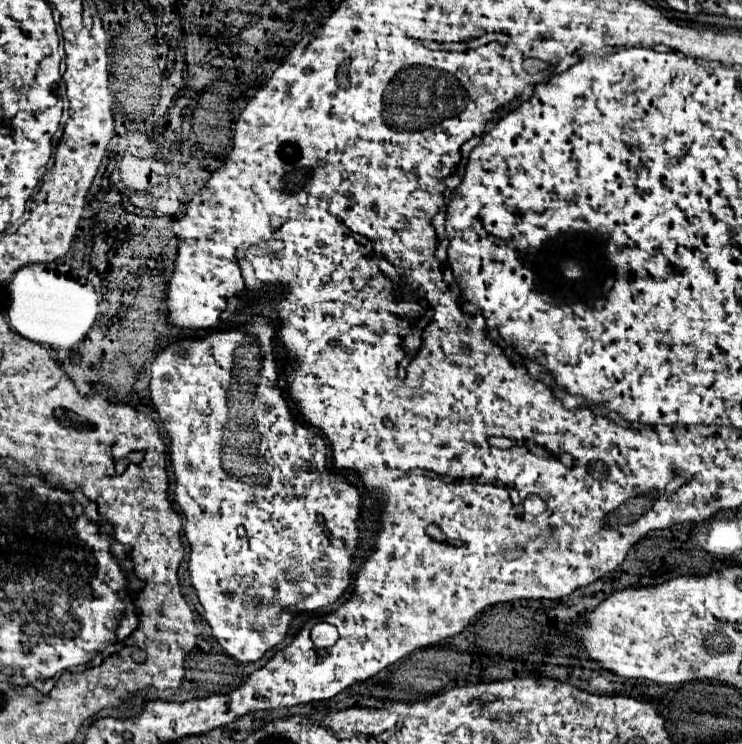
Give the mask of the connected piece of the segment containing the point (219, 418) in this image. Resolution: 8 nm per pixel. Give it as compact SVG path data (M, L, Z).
M254 316L246 328L234 328L228 332L214 332L200 338L182 338L170 342L152 362L152 380L150 380L150 396L156 406L160 420L170 436L170 460L172 470L176 474L176 502L180 506L184 522L184 535L189 543L188 569L192 586L196 588L198 600L204 606L206 622L212 628L218 644L238 662L258 662L270 648L278 646L290 632L292 620L296 614L304 612L322 612L330 604L334 604L350 586L352 580L352 564L358 548L364 538L360 534L360 508L362 508L362 492L340 472L328 468L326 440L316 430L304 428L296 412L290 408L284 388L280 388L280 366L276 358L276 324L264 316Z

